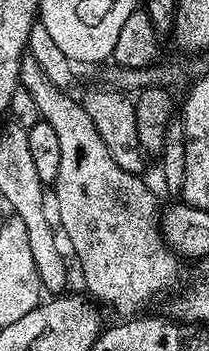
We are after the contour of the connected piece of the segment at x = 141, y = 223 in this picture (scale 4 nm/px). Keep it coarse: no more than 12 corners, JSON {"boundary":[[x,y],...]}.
{"boundary":[[21,57],[57,132],[55,207],[86,294],[119,317],[179,279],[161,206],[89,113]]}

